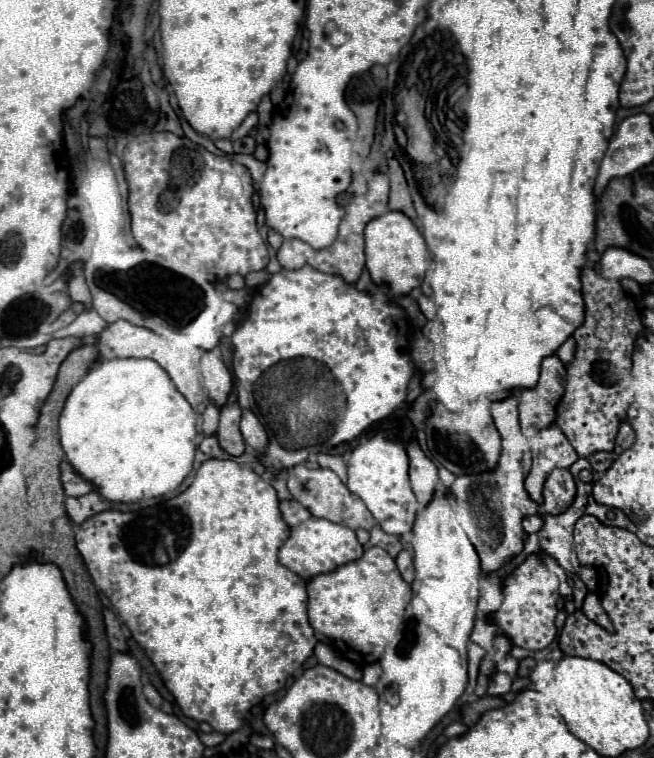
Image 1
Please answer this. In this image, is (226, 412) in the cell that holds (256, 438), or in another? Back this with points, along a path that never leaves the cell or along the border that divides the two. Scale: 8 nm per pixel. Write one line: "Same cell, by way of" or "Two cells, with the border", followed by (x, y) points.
Two cells, with the border (243, 407), (242, 418), (240, 421), (240, 431), (242, 432), (242, 437), (244, 438), (245, 444), (247, 444), (248, 449)

